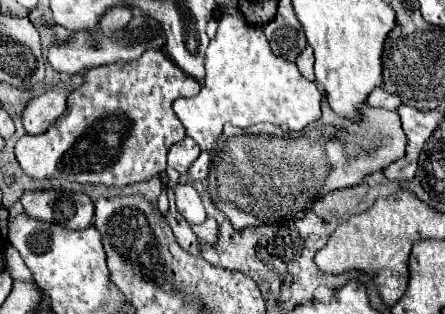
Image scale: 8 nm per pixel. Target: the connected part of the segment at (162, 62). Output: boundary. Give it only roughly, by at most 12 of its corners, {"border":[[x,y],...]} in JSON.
{"border":[[160,50],[92,68],[16,160],[116,188],[166,170],[172,102],[200,84]]}

